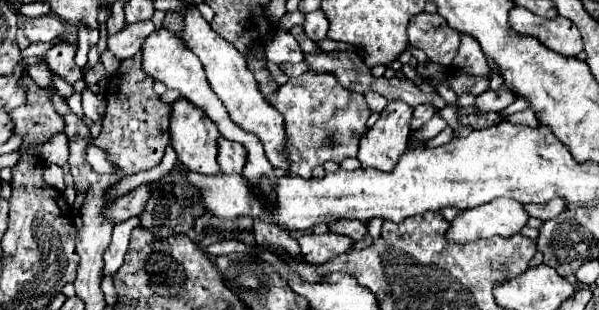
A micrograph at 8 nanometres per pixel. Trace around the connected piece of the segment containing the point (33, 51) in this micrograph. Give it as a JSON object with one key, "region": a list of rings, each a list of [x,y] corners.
{"region":[[[61,37],[53,39],[47,43],[31,43],[26,49],[21,51],[21,57],[27,58],[31,56],[44,57],[46,52],[53,47],[55,44],[62,41]]]}

